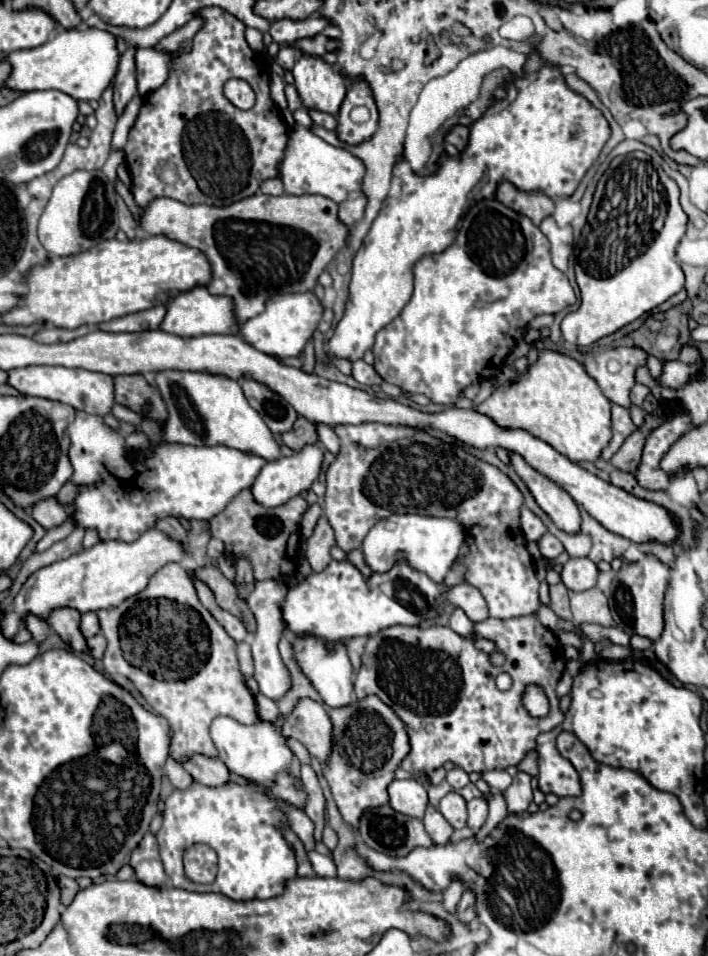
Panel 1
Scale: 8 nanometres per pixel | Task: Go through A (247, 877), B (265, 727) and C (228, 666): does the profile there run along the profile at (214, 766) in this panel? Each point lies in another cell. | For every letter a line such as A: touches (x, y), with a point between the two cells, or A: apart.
A: touches (210, 786)
B: touches (223, 763)
C: touches (198, 753)

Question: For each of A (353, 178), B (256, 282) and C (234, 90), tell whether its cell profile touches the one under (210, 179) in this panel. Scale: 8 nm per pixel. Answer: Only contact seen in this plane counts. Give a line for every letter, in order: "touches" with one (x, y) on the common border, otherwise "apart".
A: touches (285, 146)
B: touches (198, 203)
C: touches (231, 102)

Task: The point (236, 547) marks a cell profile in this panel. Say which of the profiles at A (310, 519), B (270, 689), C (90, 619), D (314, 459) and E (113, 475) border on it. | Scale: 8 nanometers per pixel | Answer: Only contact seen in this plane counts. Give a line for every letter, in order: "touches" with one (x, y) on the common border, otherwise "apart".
A: touches (299, 523)
B: touches (270, 579)
C: apart
D: touches (270, 506)
E: touches (228, 504)

